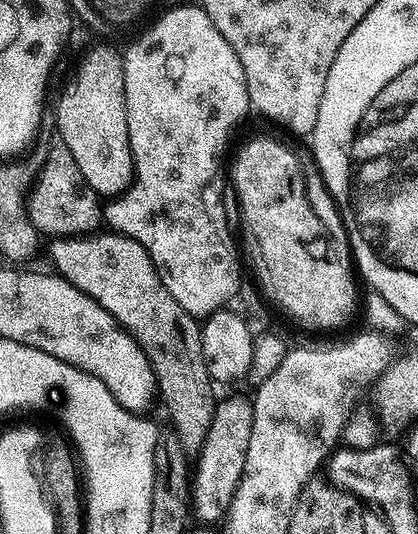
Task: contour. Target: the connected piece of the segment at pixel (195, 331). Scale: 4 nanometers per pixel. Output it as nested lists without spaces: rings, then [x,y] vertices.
[[[104,230],[99,234],[56,238],[51,244],[51,267],[135,336],[156,375],[159,399],[164,399],[164,408],[172,419],[171,431],[182,442],[188,457],[198,457],[214,418],[218,396],[212,393],[214,381],[202,358],[201,325],[197,317],[174,302],[170,290],[158,278],[150,254],[138,242]]]

